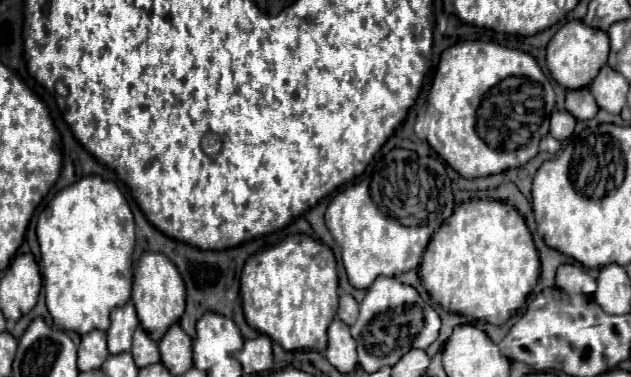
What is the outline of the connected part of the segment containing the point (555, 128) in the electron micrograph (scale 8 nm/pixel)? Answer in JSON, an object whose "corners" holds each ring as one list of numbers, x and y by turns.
{"corners":[[554,112,550,118,550,134,560,142,572,136,574,126,576,126,576,120,568,112]]}

